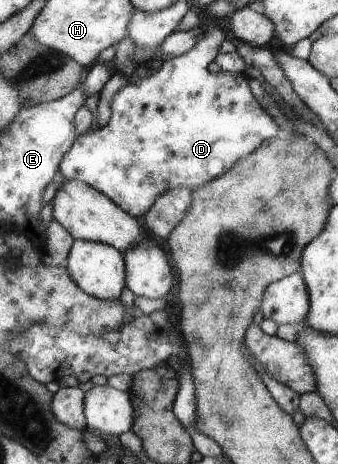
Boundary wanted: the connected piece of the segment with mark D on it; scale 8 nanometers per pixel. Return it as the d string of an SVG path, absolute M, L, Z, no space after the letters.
M202 18L200 23L201 35L196 39L194 46L191 46L181 55L162 62L159 70L150 77L138 78L134 76L134 74L130 75L129 81L124 83L111 98L109 104L111 116L108 122L103 127L98 127L94 132L80 135L71 148L67 150L60 161L60 176L64 179L72 179L86 183L88 186L107 195L117 207L120 207L120 210L131 215L133 219L140 221L143 214L151 208L153 202L162 196L166 189L172 187L190 187L193 190L194 187L205 185L213 178L222 176L222 174L234 165L236 160L250 154L258 145L264 142L264 140L267 141L269 138L281 135L278 125L276 125L272 117L259 106L254 96L252 96L252 92L250 92L250 88L248 87L249 78L244 73L232 74L222 70L210 73L206 69L208 64L217 55L222 41L228 37L224 30L224 24L225 22L210 22L206 20L206 18Z

